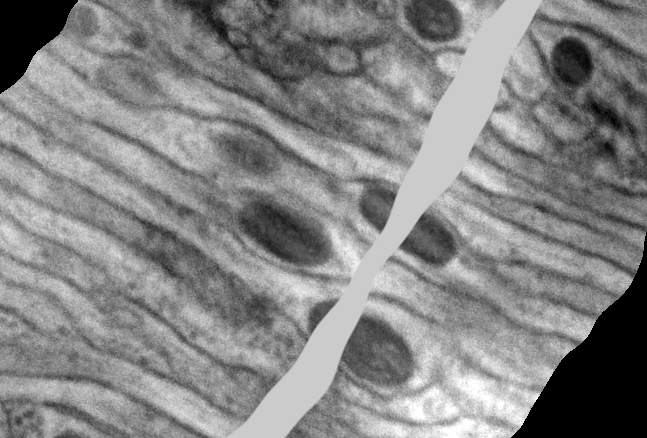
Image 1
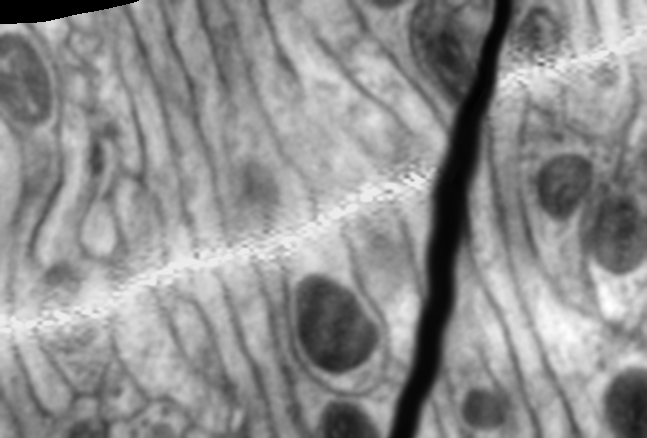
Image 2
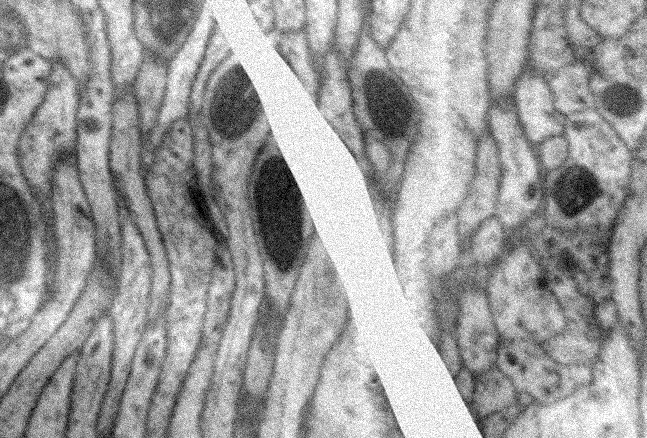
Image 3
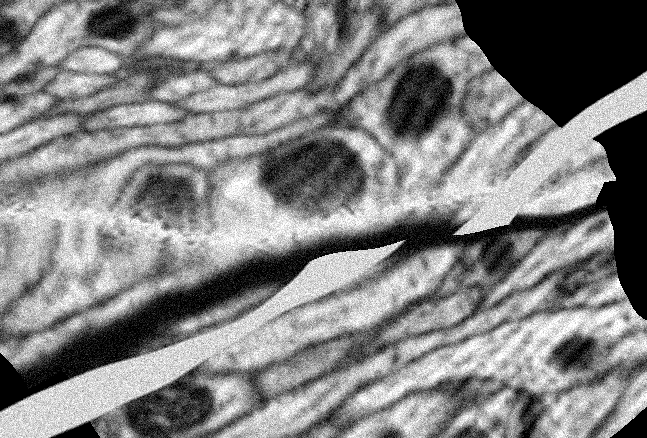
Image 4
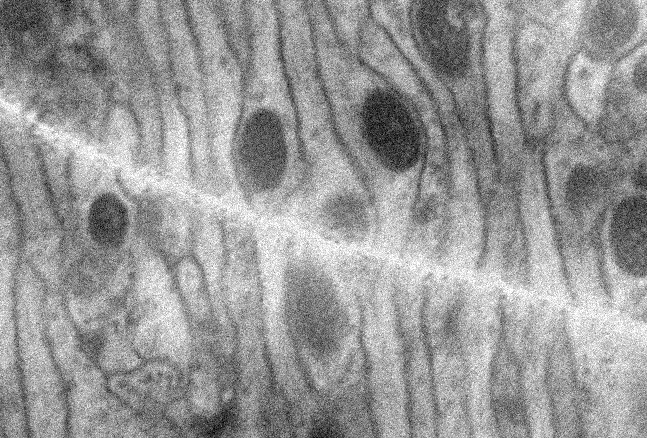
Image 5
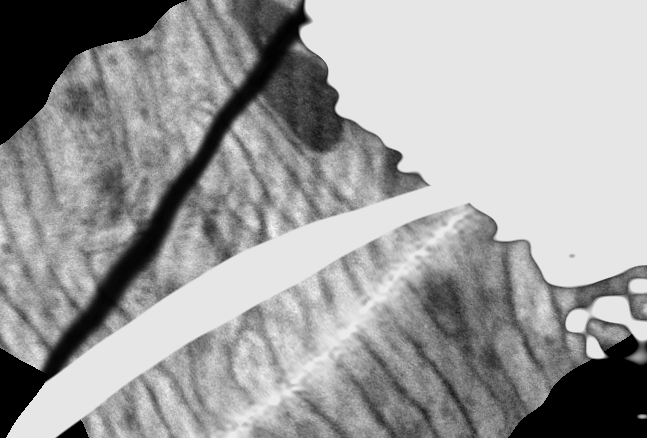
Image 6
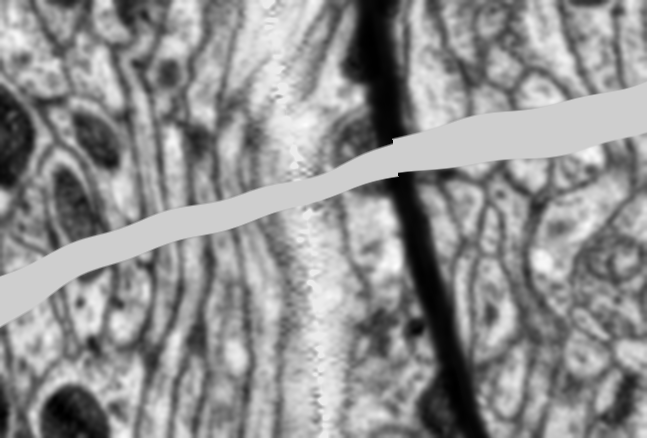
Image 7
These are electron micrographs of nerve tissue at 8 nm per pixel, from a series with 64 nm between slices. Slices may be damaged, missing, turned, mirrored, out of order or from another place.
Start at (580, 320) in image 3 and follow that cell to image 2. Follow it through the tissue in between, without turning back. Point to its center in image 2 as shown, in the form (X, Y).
(123, 400)

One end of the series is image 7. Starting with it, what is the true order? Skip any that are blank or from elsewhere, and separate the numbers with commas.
7, 6, 2, 4, 5, 1, 3

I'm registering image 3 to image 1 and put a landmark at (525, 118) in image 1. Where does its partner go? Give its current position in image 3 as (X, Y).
(549, 114)

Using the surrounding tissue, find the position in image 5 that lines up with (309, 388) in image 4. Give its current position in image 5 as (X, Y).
(503, 172)

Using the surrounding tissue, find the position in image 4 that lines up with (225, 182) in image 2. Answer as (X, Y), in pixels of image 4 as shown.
(136, 175)

